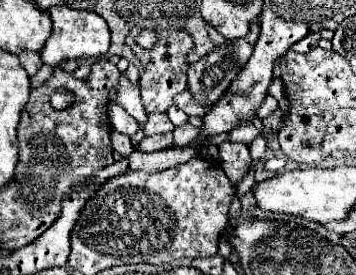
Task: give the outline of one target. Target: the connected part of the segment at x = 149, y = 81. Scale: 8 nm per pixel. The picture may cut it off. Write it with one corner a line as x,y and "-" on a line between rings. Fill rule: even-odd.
144,20
134,26
126,38
126,44
134,50
134,54
138,56
138,60
144,66
144,74
140,76
140,94
142,94
142,102
146,112
166,112
172,106
172,98
174,94
182,92
186,88
186,54
192,48
192,36
188,32
178,32
178,30
160,30
158,32
158,44
150,50
134,44
136,36
143,29
156,29
156,24
152,20

